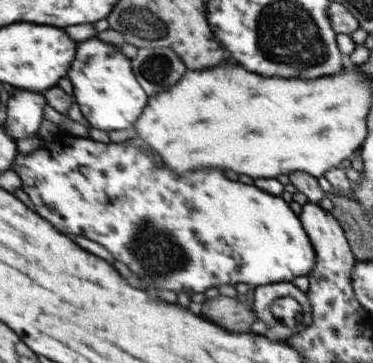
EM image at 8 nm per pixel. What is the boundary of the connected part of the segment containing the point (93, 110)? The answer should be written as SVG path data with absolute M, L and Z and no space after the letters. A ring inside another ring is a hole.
M91 38L79 44L79 56L75 56L75 64L71 66L73 94L80 112L91 128L99 130L123 130L131 128L141 110L145 108L147 96L135 82L131 74L131 60L113 44L105 44L99 38Z

